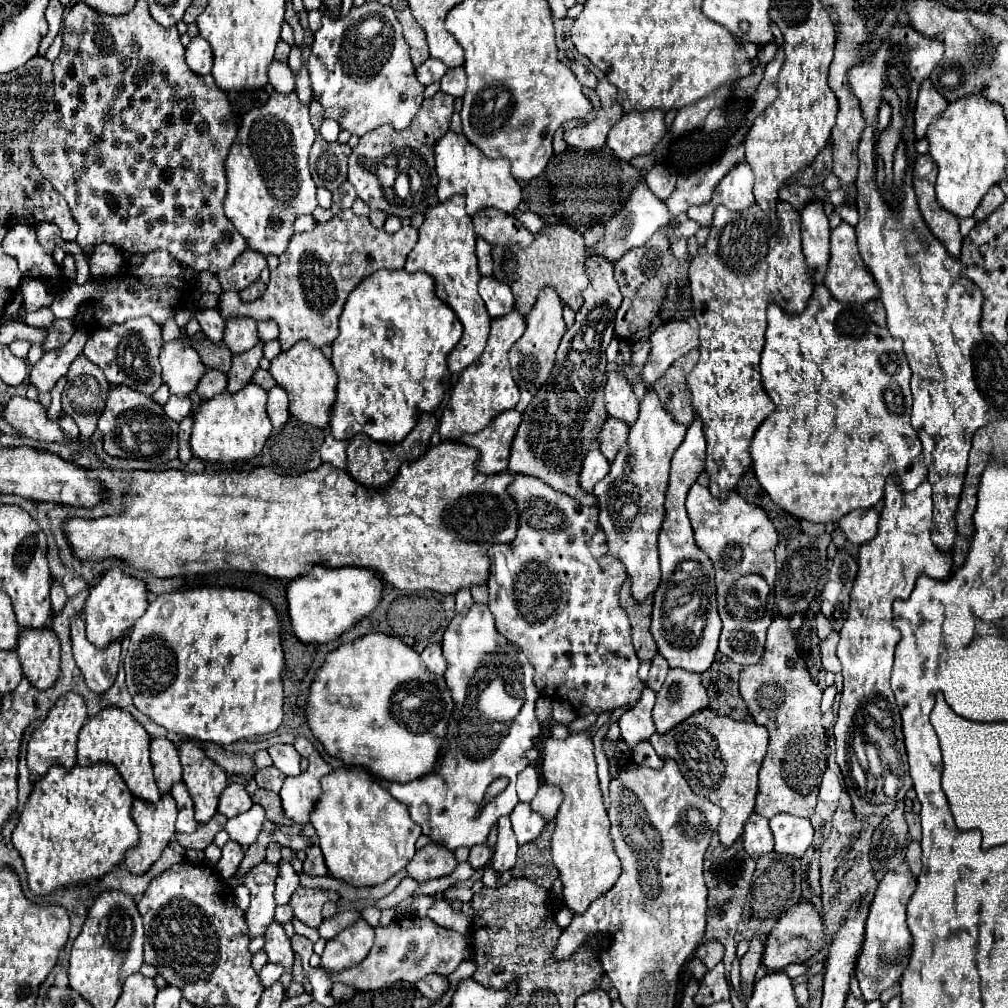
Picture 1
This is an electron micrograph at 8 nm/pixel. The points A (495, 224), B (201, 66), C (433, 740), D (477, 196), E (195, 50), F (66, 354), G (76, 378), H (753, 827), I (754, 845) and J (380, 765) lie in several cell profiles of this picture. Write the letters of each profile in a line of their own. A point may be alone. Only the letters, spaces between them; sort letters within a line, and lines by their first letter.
A
B E
C J
D
F
G
H I

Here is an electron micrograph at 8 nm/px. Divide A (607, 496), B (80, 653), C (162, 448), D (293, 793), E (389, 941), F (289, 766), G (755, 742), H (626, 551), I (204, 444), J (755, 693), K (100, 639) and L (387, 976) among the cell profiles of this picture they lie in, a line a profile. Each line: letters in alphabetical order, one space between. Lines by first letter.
A H
B
C
D
E L
F
G
I
J
K

